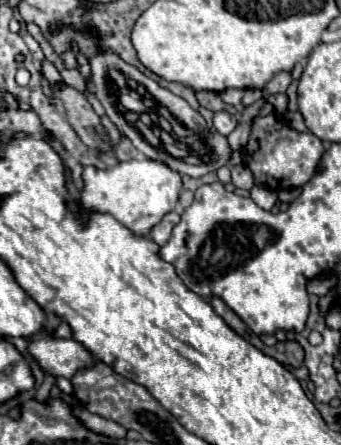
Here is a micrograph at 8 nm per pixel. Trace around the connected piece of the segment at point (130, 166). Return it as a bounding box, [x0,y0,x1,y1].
[80,158,182,236]

